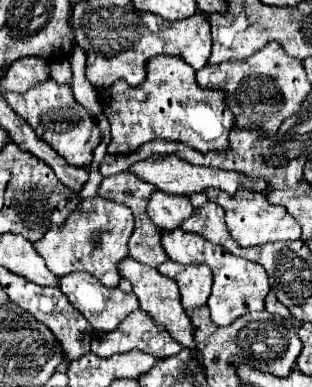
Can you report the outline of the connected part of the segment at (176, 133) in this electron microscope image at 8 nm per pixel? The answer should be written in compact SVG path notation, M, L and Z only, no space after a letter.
M152 57L146 85L134 89L126 85L126 81L116 81L102 95L106 95L102 109L108 115L112 129L112 139L108 143L110 155L132 153L156 137L188 143L202 153L226 149L226 137L234 125L234 115L226 105L226 91L202 89L196 83L196 71L186 65L182 57Z

